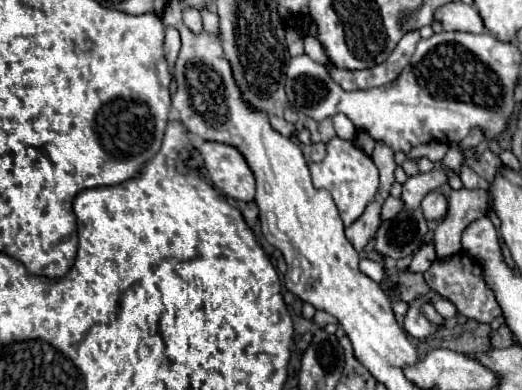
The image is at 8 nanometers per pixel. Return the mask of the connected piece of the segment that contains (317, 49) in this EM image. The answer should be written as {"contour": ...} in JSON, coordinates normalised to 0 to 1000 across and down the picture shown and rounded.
{"contour":[[[584,95],[584,136],[588,136],[603,162],[615,162],[615,167],[630,162],[630,146],[626,146],[619,115],[615,115],[603,95]]]}

